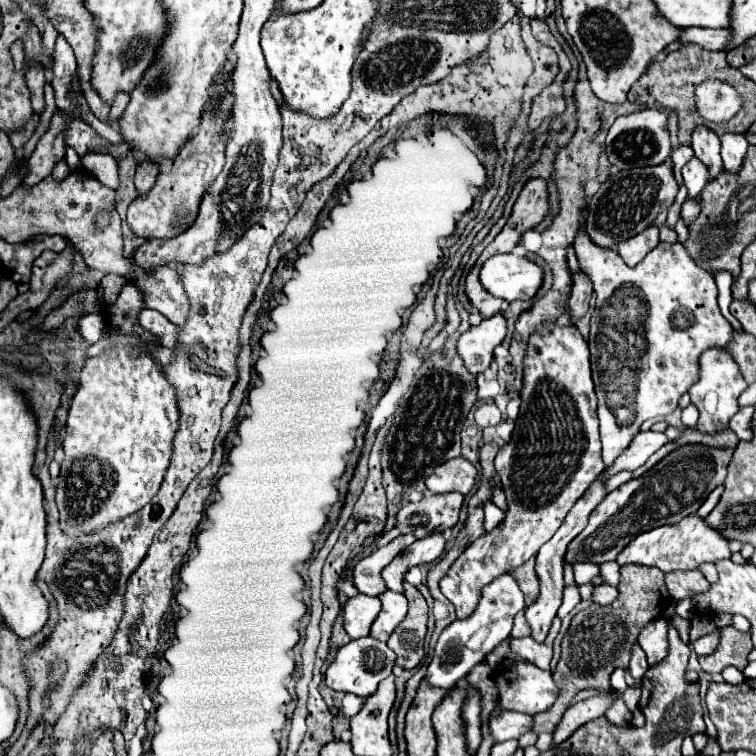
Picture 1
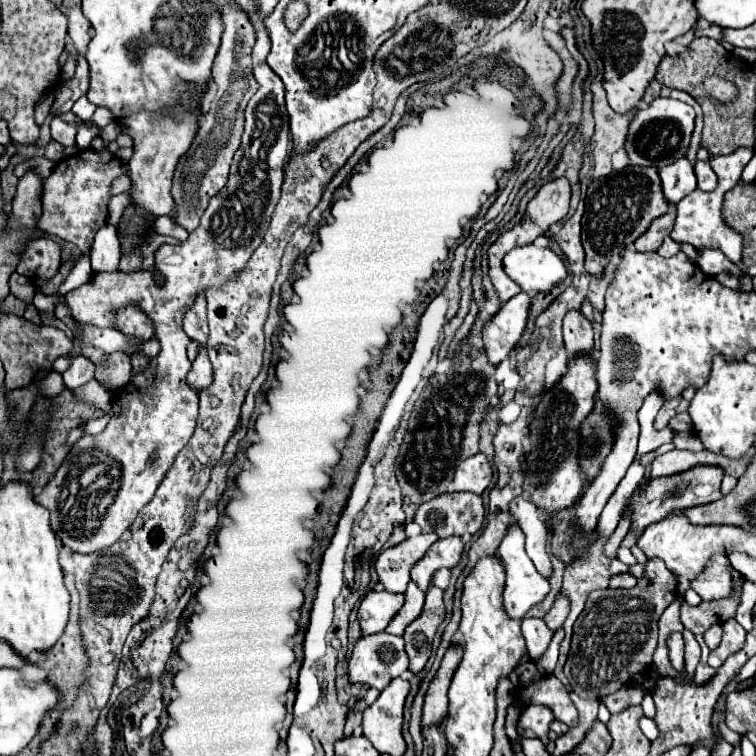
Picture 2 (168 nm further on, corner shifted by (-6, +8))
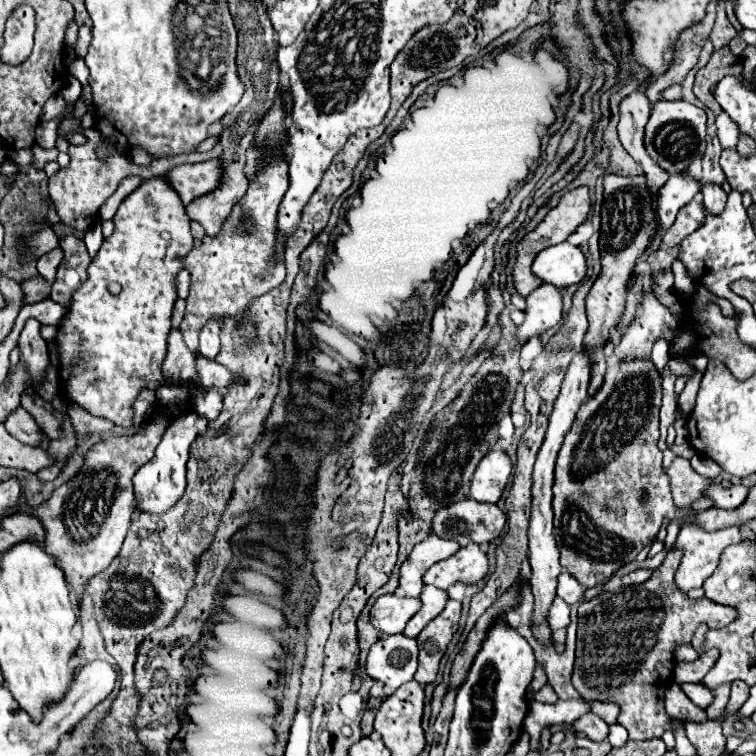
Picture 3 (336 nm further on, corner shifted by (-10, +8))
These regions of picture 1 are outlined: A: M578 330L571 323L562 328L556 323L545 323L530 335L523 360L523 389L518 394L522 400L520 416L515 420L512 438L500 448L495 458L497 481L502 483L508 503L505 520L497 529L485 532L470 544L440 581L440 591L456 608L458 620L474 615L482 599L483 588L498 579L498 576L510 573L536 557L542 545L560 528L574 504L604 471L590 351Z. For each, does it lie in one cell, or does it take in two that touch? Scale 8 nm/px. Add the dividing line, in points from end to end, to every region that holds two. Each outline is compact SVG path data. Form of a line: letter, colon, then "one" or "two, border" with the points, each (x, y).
A: one

